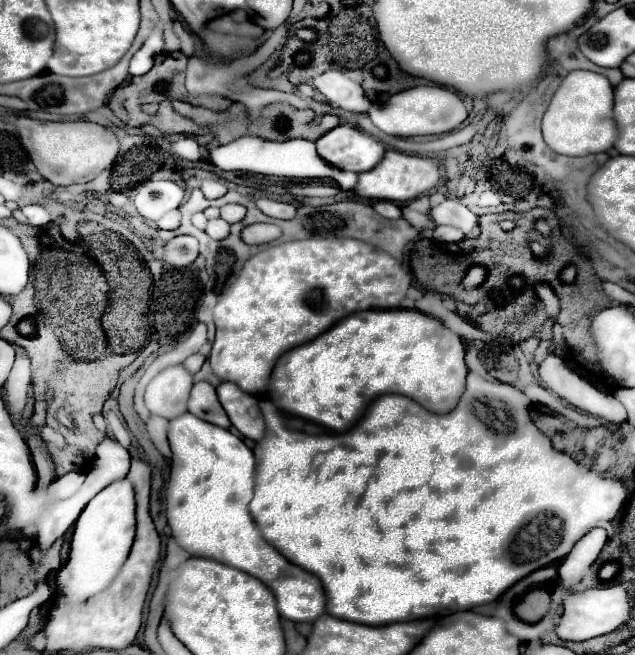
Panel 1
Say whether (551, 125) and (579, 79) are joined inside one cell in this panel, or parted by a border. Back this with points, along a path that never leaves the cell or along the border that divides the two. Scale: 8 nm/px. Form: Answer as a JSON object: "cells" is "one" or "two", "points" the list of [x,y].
{"cells":"one","points":[[567,105]]}

